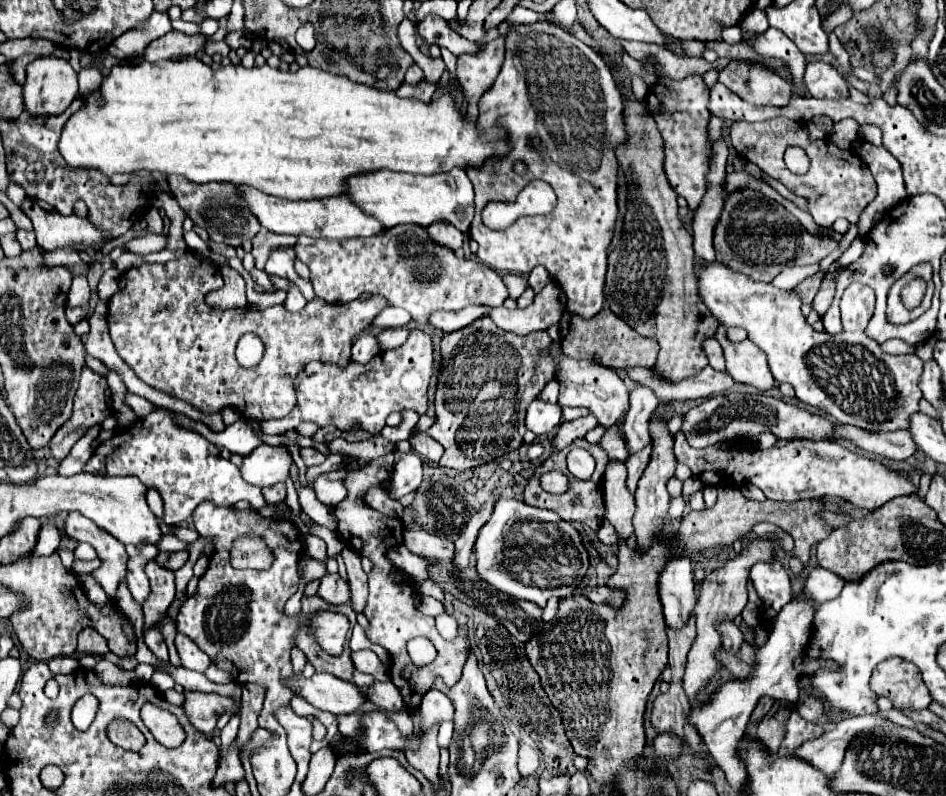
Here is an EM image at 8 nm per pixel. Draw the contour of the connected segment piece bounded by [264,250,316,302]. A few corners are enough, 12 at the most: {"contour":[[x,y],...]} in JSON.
{"contour":[[274,250],[266,274],[290,278],[304,298],[316,298],[310,282],[294,269],[294,250]]}

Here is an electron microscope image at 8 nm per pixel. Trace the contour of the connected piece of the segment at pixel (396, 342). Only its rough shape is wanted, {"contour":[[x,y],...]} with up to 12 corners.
{"contour":[[386,328],[376,338],[380,352],[406,342],[408,328]]}

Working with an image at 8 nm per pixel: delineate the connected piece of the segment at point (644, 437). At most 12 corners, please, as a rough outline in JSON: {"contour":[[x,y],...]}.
{"contour":[[621,376],[630,392],[624,436],[630,454],[650,444],[648,420],[660,402]]}

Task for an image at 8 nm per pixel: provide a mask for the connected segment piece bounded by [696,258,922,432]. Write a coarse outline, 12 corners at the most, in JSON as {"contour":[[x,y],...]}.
{"contour":[[698,258],[698,294],[746,328],[798,400],[864,430],[908,428],[916,354],[864,328],[850,284],[844,332],[816,332],[792,290]]}

